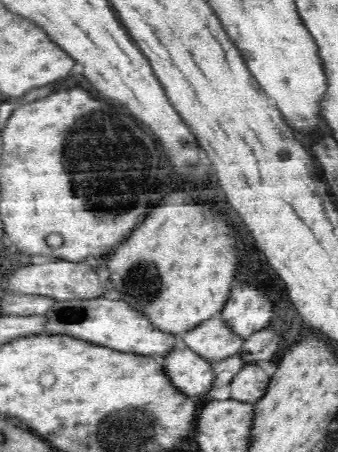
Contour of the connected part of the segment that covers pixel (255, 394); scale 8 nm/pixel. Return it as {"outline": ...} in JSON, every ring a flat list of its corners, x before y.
{"outline":[[248,364,243,366,240,374,236,374,236,378,232,380,230,398,238,402,256,404,264,396,266,384,268,384,268,378,260,367,256,364]]}

